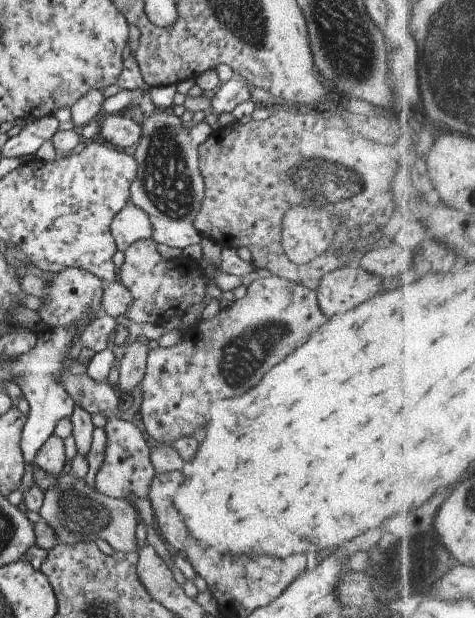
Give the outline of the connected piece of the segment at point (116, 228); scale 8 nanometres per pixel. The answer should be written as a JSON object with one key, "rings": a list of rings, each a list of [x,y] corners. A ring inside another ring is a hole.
{"rings":[[[130,200],[116,213],[109,228],[115,249],[122,252],[134,241],[150,238],[152,235],[152,225],[150,225],[146,213],[138,207],[134,207]]]}

